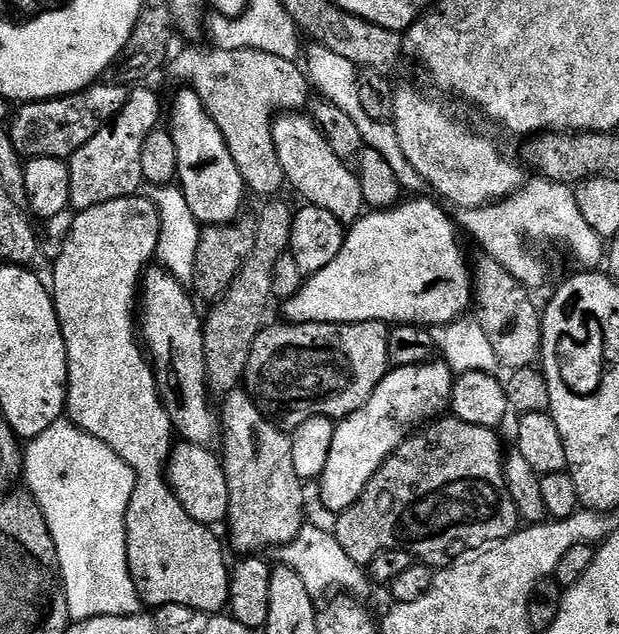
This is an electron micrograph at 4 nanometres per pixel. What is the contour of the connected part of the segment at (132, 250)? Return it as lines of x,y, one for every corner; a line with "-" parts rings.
134,194
91,206
77,212
74,217
73,225
65,236
65,245
53,264
53,284
51,280
53,310
61,324
69,367
65,389
68,419
115,450
115,454
119,454
119,458
123,458
133,471
131,502
125,515
125,537
129,572
142,601
153,608
178,604
199,612
224,613
229,602
231,568
228,563
225,565
225,552
213,533
216,531
210,525
200,524
191,518
169,486
167,465
175,443
173,423
157,392
153,365
143,351
135,323
135,303
139,298
141,278
157,254
161,215
152,200

